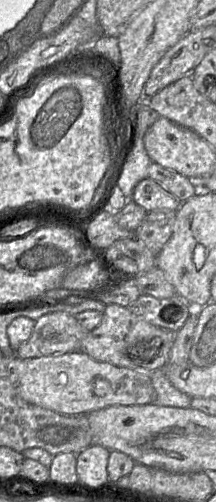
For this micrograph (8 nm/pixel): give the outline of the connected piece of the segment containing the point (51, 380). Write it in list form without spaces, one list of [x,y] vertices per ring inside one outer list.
[[[81,351],[55,354],[19,362],[18,394],[26,402],[59,414],[88,414],[113,405],[154,402],[150,373],[97,361]]]

